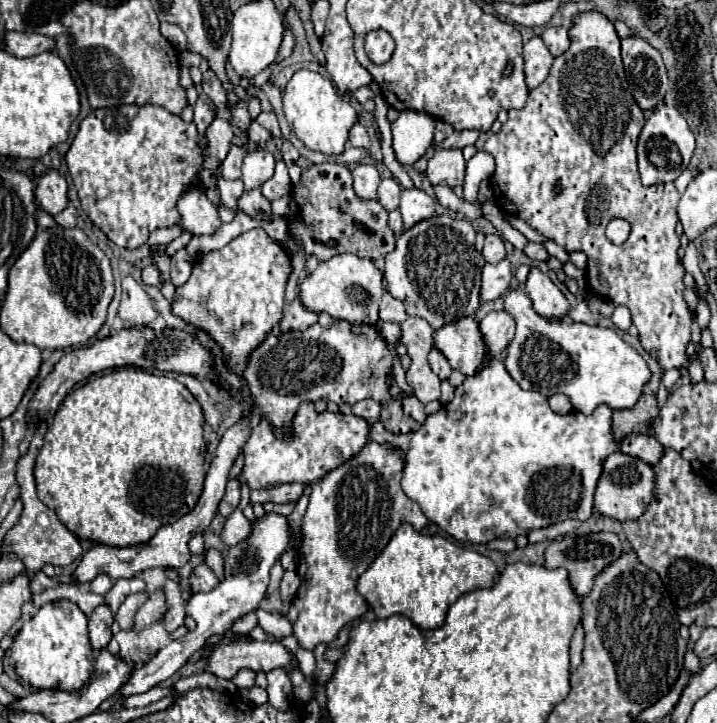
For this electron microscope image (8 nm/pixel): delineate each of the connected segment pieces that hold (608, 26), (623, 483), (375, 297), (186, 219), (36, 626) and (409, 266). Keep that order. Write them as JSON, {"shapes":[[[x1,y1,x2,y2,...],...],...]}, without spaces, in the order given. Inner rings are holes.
{"shapes":[[[600,12,576,14,570,26,570,48,554,60,548,78,528,94,526,106,522,110,510,110,508,116,510,118,506,124,502,124,502,130,498,134,490,134,482,148,496,160,496,170,490,182,494,190,494,202,498,204,498,208,504,214,518,216,520,220,530,224,530,228,538,230,540,234,562,246,566,252,586,252,586,274,592,292,618,306,630,308,632,322,640,332,640,342,644,350,652,358,656,358,662,368,688,368,692,360,688,360,686,346,690,342,692,314,682,298,684,266,678,258,680,240,676,236,676,206,680,194,672,182,650,188,642,186,640,182,636,166,636,142,644,126,644,114,628,90,620,58,620,38,614,30,614,24],[580,94,588,96,586,100,582,98,584,104,576,102],[578,106,584,106,584,112,574,110],[616,108,624,108,624,114,616,116],[584,122,592,126,590,136,582,134],[556,184,562,186,560,196,552,194],[614,218,622,218,632,224,630,238,620,246,612,244,604,234,608,222]],[[614,452,606,458,604,468,602,468,602,476,598,480,598,488,594,492,594,510,600,512,602,516,614,518,614,520,636,520,646,506,652,502,654,496,654,472,652,468,628,454,622,452]],[[338,254,326,262,320,262,318,268,300,282,298,298,304,308,310,308,310,312,328,312,330,316,350,324,376,324,382,294,382,272,372,260,358,258,354,254]],[[190,188,186,196,178,198,178,212,182,216,182,220,178,220,178,226,194,236,214,234,216,228,222,224,216,206,200,188]],[[68,600,42,606,16,634,10,662,16,674,32,688,62,688,68,692,82,688,90,672,94,672,94,652,88,640,88,620,84,612]],[[448,214,432,216,428,220,418,222,416,226,404,230,396,238,394,252,386,254,386,268,384,280,388,284,388,292,402,300,406,306,408,316,424,318,432,328,440,328,444,324,456,322,460,318,472,316,480,306,480,268,482,268,482,254,474,248,476,230,468,220,450,218]]]}

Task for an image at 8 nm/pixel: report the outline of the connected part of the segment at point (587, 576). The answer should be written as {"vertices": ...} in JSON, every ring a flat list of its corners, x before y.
{"vertices":[[598,532,598,534,586,534,586,536,564,536,562,540,550,542,550,546,544,550,544,568,566,568,568,580,578,598,584,598,592,590,594,576,604,570,612,560,616,560,622,554,624,546,612,532]]}

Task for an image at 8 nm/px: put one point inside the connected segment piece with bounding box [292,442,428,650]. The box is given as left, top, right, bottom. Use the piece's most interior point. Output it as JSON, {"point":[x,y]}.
{"point":[353,511]}

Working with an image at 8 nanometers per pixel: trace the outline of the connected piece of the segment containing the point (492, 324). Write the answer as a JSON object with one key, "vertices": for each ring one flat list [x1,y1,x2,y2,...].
{"vertices":[[500,310,500,312,490,312,488,316,484,316,478,322,478,328,480,328,484,344,486,344,486,352,488,352,486,360,494,360,494,358,502,356,508,342,512,340,516,322,508,312]]}

